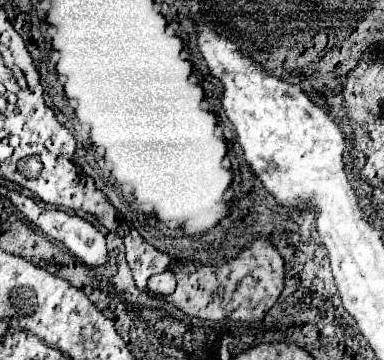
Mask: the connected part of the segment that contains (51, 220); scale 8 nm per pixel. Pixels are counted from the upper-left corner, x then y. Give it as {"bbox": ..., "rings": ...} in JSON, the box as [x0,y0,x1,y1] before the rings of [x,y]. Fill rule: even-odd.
{"bbox":[22,198,106,266],"rings":[[[28,198],[28,204],[22,204],[26,218],[42,232],[50,240],[64,244],[70,252],[74,252],[82,262],[86,262],[88,266],[102,266],[106,262],[106,238],[100,230],[96,230],[88,220],[76,216],[76,214],[68,214],[64,210],[57,210],[50,206],[38,206],[34,200]]]}

